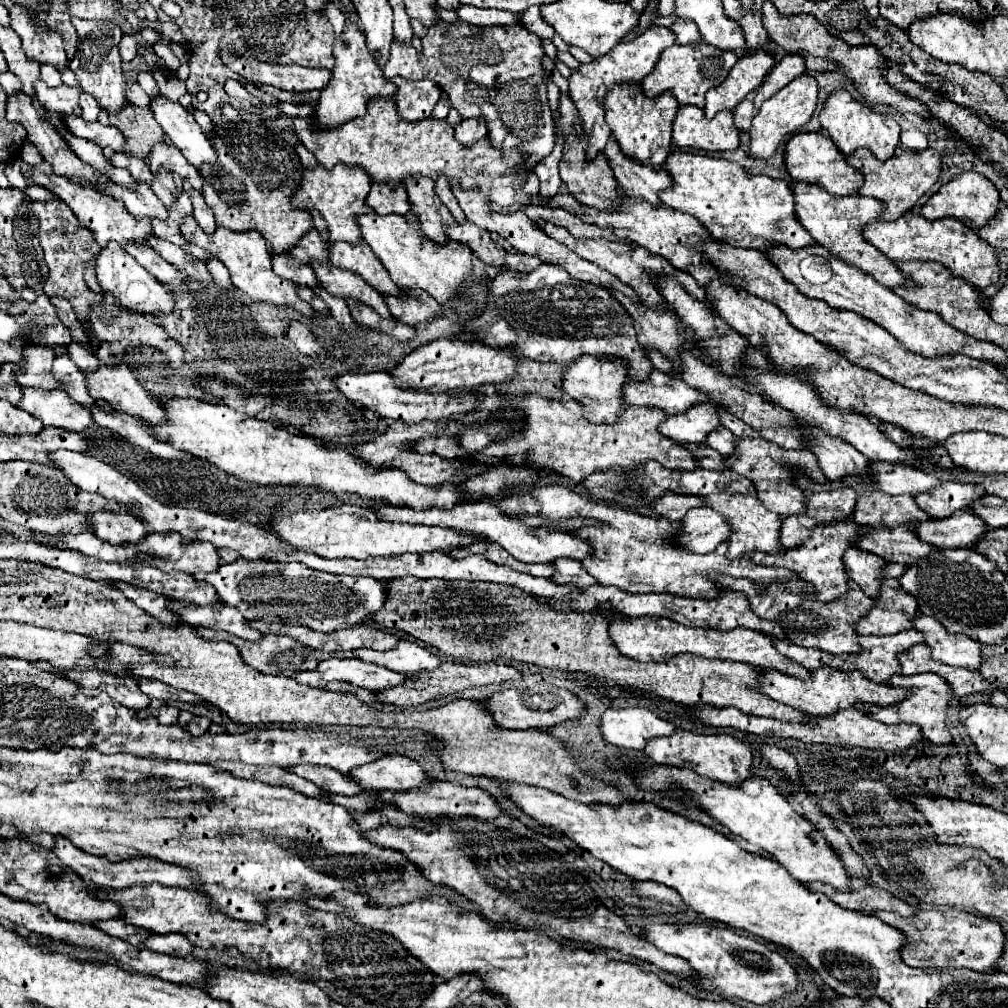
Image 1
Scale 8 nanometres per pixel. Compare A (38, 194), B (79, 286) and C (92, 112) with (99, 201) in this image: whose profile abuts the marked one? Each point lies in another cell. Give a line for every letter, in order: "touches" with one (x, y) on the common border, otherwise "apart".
A: touches (47, 188)
B: touches (79, 222)
C: apart

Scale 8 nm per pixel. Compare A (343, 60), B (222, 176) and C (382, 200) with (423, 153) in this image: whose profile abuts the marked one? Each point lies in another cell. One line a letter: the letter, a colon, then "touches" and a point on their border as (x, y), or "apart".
A: touches (353, 119)
B: touches (295, 131)
C: touches (387, 183)

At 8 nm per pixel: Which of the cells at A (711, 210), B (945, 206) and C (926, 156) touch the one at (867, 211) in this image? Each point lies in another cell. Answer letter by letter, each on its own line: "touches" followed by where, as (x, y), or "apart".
A: touches (796, 214)
B: apart
C: touches (876, 198)

